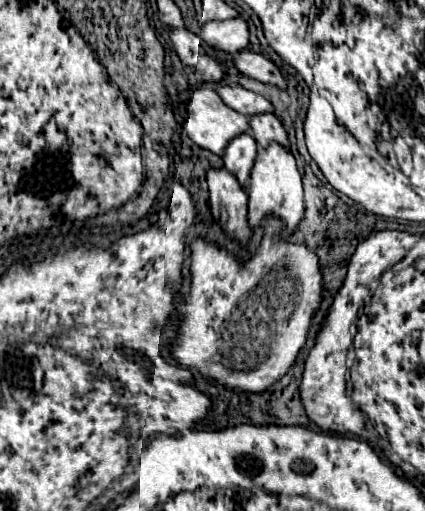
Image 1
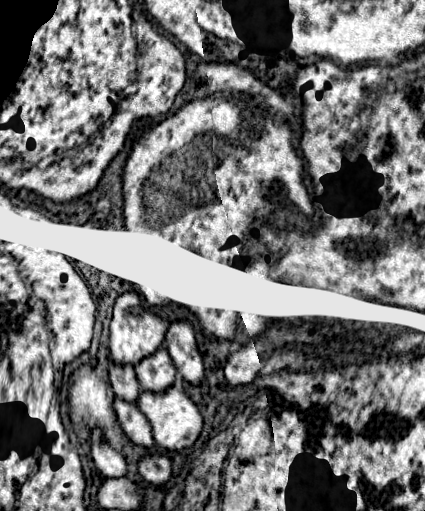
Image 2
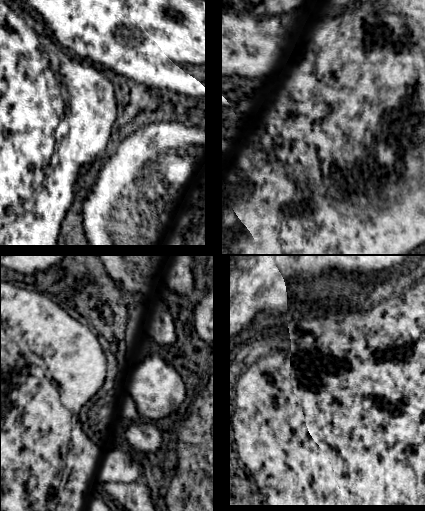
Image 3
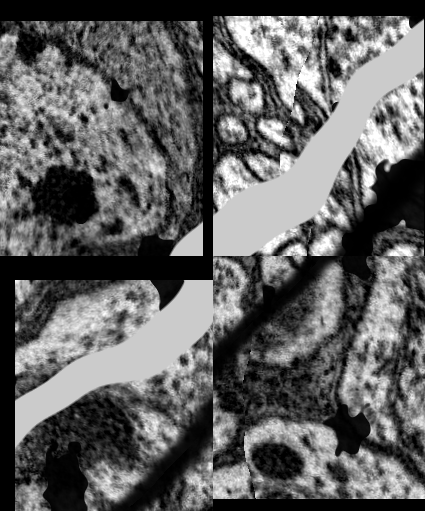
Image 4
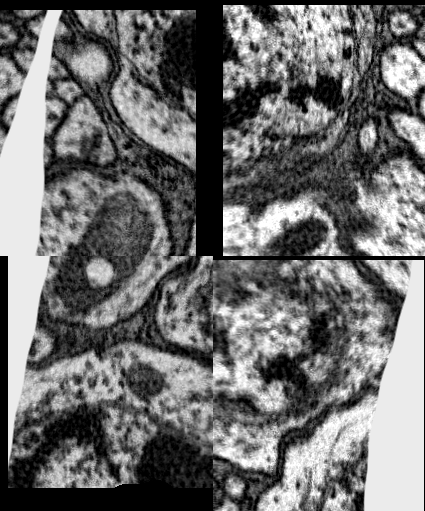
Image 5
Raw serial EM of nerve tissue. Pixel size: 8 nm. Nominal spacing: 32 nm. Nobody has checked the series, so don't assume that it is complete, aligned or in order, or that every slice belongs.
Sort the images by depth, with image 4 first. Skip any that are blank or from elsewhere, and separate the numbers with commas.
4, 1, 3, 2, 5

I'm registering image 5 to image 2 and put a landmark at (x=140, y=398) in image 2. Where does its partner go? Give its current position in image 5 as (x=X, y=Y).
(x=53, y=89)

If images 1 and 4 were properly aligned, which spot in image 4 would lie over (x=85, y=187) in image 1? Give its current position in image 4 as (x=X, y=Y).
(x=110, y=216)

